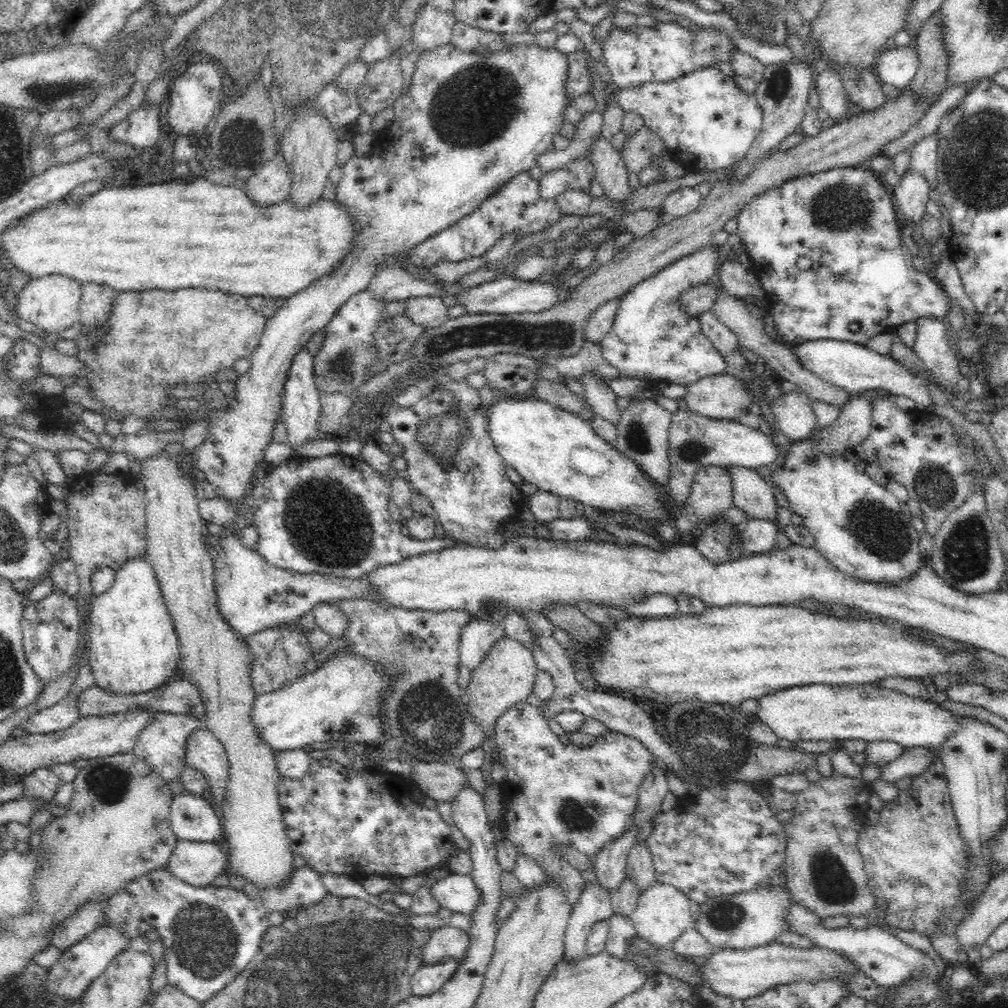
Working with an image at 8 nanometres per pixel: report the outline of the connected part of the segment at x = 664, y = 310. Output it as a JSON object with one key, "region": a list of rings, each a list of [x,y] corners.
{"region":[[[726,243],[723,246],[710,246],[696,250],[678,261],[659,270],[656,274],[640,281],[625,292],[620,298],[613,325],[610,332],[600,340],[604,360],[617,370],[622,377],[633,378],[651,382],[652,387],[657,389],[657,383],[672,381],[676,384],[689,385],[699,378],[724,373],[727,368],[724,355],[720,354],[711,340],[701,331],[698,319],[691,317],[682,310],[680,304],[682,294],[693,286],[708,283],[714,280],[715,268],[722,260],[734,260],[732,252]]]}

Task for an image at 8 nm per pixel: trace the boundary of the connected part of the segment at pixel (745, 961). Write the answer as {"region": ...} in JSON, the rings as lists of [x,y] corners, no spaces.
{"region":[[[778,940],[764,946],[754,946],[748,950],[719,950],[708,959],[708,964],[699,966],[705,984],[714,991],[732,998],[732,1001],[746,1001],[762,994],[765,990],[800,982],[819,984],[831,981],[842,981],[846,985],[848,995],[872,1001],[881,993],[881,987],[867,976],[856,962],[844,954],[828,948],[812,946],[811,948],[795,948]]]}

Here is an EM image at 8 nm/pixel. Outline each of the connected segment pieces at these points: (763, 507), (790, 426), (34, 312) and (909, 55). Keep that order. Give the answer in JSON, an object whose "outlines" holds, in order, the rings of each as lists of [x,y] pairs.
{"outlines":[[[[740,466],[726,467],[732,483],[733,505],[744,510],[749,518],[770,518],[777,522],[774,490],[754,469]]],[[[783,392],[771,408],[776,427],[792,442],[810,437],[818,428],[811,401],[802,393]]],[[[50,274],[36,280],[29,280],[15,296],[13,312],[17,318],[37,326],[46,334],[59,333],[62,330],[72,328],[76,322],[80,323],[79,304],[81,301],[81,284],[62,276],[61,274]]],[[[910,44],[890,49],[882,56],[878,54],[875,63],[884,82],[896,89],[905,89],[912,84],[918,72],[920,56],[917,48]]]]}

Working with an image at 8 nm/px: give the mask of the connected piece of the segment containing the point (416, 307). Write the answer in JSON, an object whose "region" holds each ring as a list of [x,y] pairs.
{"region":[[[422,296],[407,298],[407,307],[404,315],[408,315],[416,324],[424,328],[436,328],[442,326],[448,320],[448,308],[441,298],[436,296]]]}

